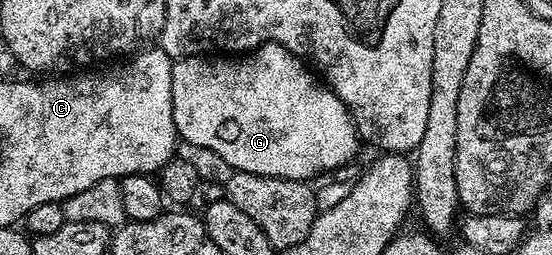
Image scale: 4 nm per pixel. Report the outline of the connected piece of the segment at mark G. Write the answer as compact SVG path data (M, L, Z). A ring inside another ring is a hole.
M264 42L242 56L180 58L172 61L171 75L176 135L191 146L212 150L232 171L307 182L322 170L335 170L345 165L361 146L359 133L345 104L321 84L304 59L276 42Z

